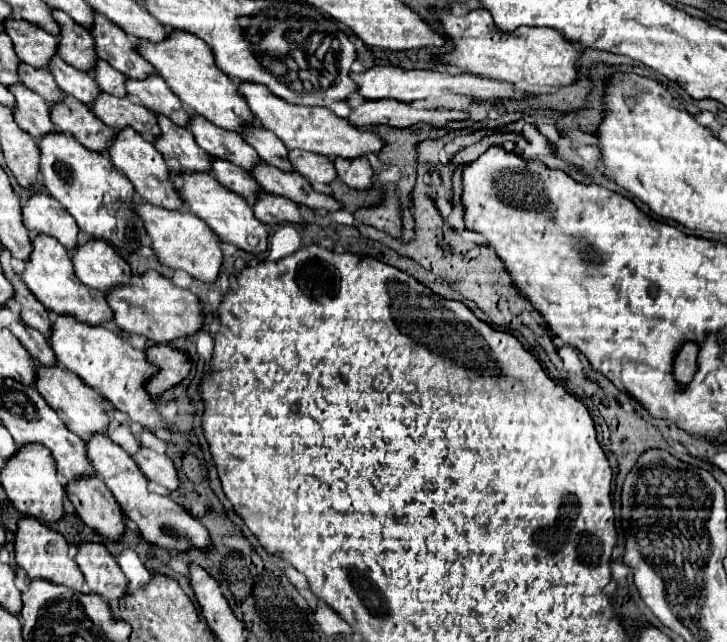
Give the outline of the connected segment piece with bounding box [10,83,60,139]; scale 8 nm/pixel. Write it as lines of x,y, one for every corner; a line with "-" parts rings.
14,85
10,87
16,97
16,109
14,109
14,119
16,123
30,133
34,139
46,135
46,133
58,133
60,129
52,123
50,119
50,103
30,91
24,85

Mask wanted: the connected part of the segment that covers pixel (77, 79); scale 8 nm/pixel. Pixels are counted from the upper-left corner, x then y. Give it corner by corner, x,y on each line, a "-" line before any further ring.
54,57
48,69
64,93
74,95
78,101
86,105
92,105
96,97
102,93
102,89
98,87
96,79
90,73
74,69
72,65
64,63
60,57

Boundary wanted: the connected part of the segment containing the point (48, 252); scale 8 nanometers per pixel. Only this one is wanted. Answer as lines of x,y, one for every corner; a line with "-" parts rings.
34,237
32,243
34,243
34,251
30,261
26,261
26,271
22,273
22,281
28,285
34,297
48,311
58,315
70,315
76,321
82,321
88,325
102,325
106,321
112,321
112,309
108,307
108,301
104,299
104,295
86,287
82,281
78,281
70,253
54,237

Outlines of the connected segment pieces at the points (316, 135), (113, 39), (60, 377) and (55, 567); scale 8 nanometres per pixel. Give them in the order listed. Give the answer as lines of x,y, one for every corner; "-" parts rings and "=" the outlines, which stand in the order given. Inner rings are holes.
240,83
238,87
240,87
244,99
248,101
250,109
254,111
258,123
268,131
274,131
274,135
278,135
278,139
282,139
288,149
312,151
312,153
320,153
320,155
326,155
326,157
358,159
358,157
366,157
366,155
372,155
372,153
380,153
386,145
384,139
380,139
370,129
360,129
360,127
352,125
350,121
338,117
334,111
330,111
326,107
290,105
284,99
278,99
276,95
272,95
262,85
=
98,15
98,31
90,31
96,39
96,51
100,59
108,61
114,69
122,71
128,79
148,79
156,75
156,69
146,63
138,53
138,39
128,37
118,25
104,15
=
38,365
38,385
36,385
36,389
46,399
46,403
58,413
58,417
66,423
66,427
70,431
74,431
80,439
88,441
94,433
106,435
110,419
108,419
104,407
100,405
102,397
92,387
86,387
82,383
82,379
78,379
76,375
70,375
70,371
66,371
64,367
60,367
60,365
40,367
=
22,517
16,531
16,561
26,571
30,579
44,579
50,583
58,583
70,587
74,591
82,591
84,575
78,569
78,563
68,553
70,543
56,531
48,529
44,523
32,517

